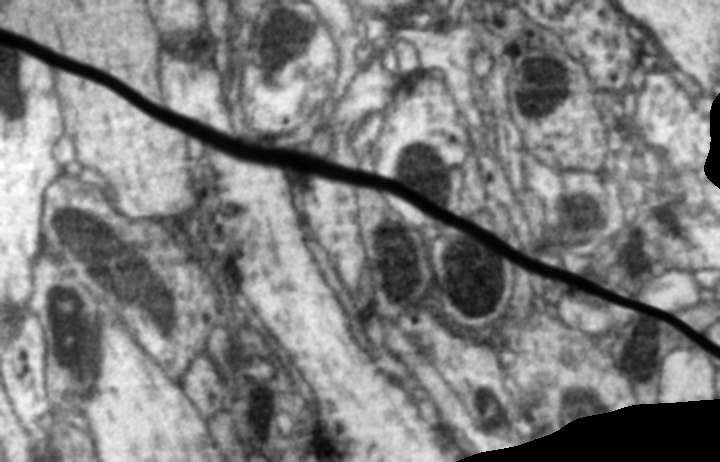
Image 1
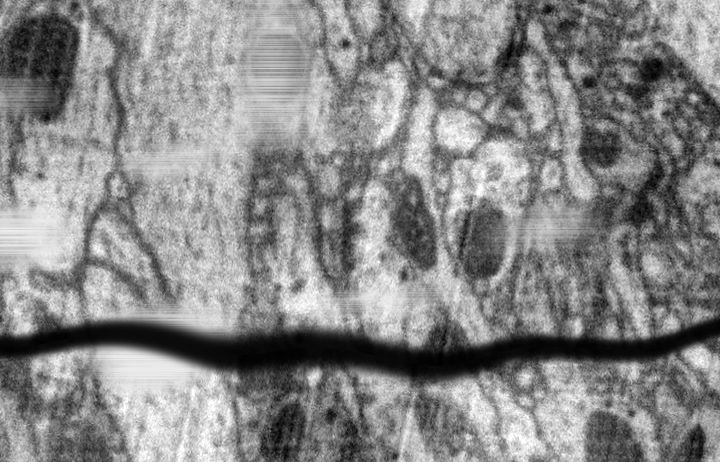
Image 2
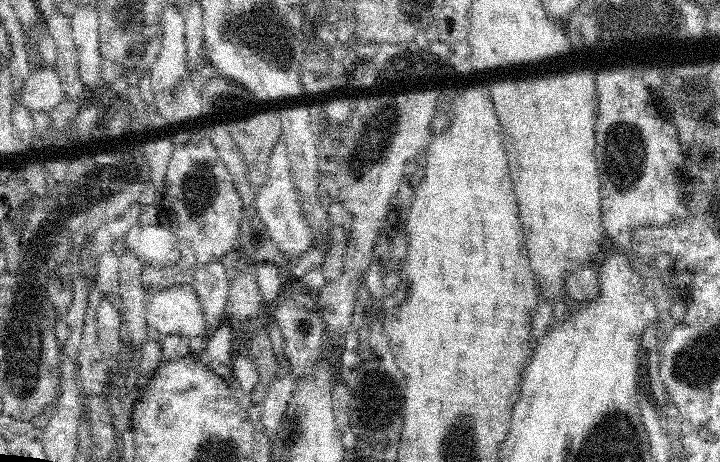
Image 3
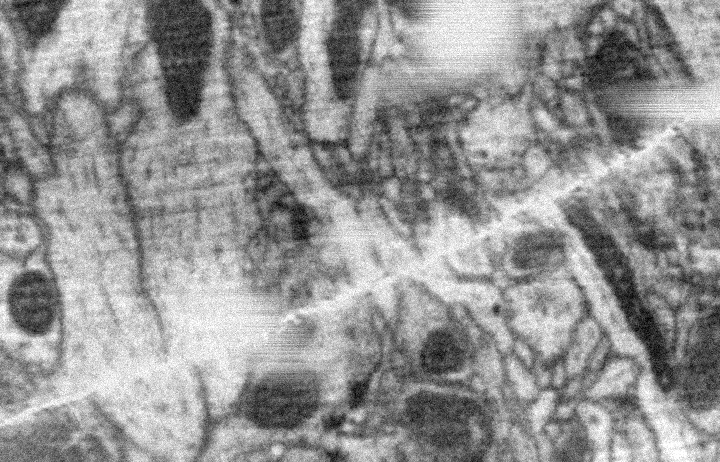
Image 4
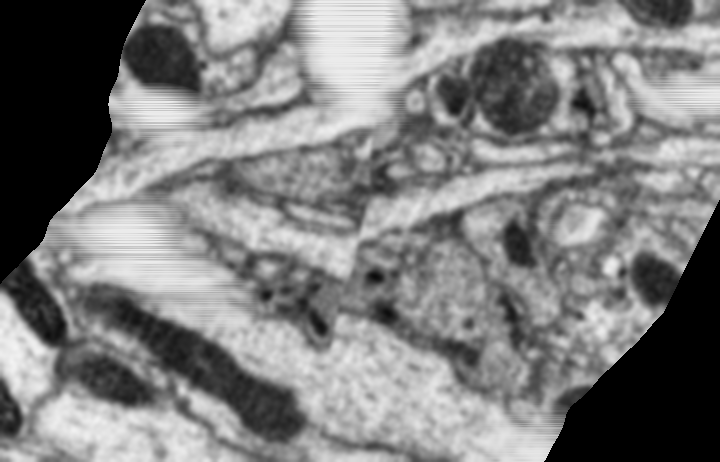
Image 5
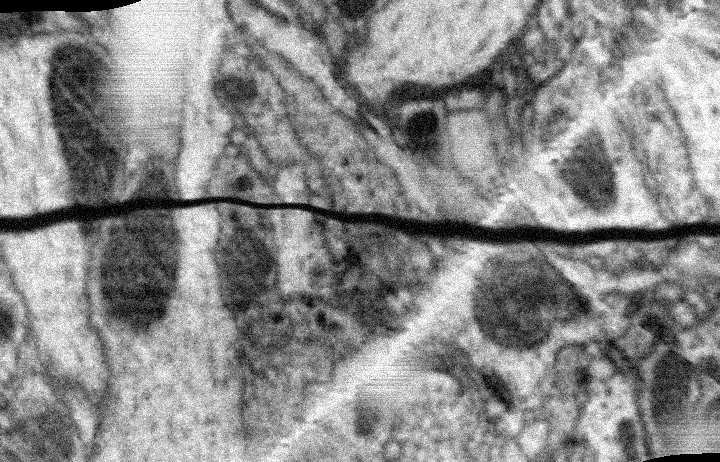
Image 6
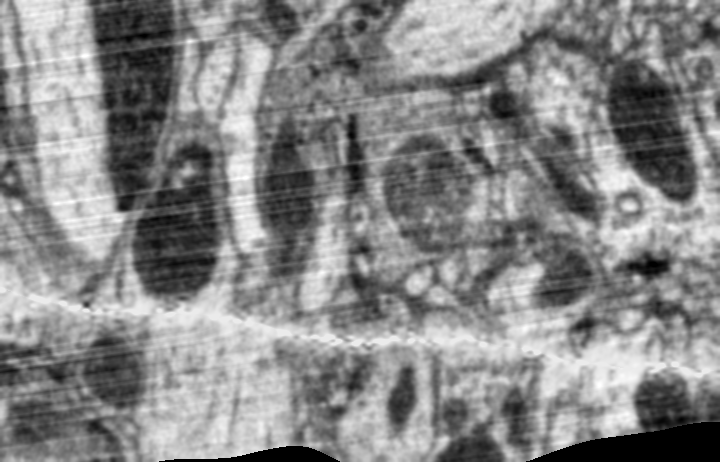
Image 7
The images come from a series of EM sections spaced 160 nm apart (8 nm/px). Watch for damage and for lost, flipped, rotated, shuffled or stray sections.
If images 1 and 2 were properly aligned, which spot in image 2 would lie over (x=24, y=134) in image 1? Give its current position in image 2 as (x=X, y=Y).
(x=86, y=168)

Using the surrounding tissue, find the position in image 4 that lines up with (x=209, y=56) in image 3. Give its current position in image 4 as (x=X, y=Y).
(x=489, y=407)

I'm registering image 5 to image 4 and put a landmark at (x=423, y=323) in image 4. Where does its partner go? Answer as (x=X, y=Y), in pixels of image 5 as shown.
(x=473, y=207)

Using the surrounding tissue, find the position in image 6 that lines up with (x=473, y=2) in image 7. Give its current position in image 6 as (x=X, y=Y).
(x=397, y=49)

